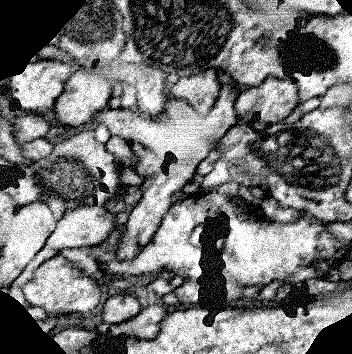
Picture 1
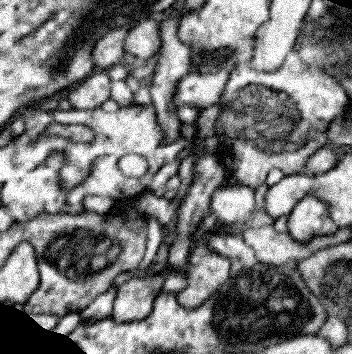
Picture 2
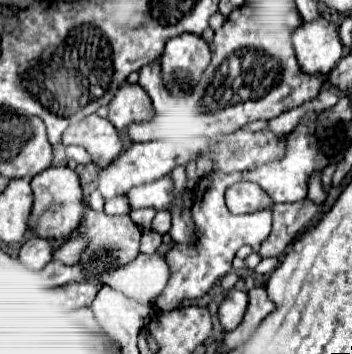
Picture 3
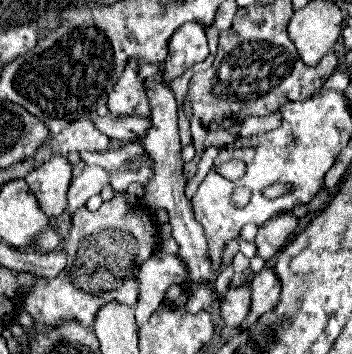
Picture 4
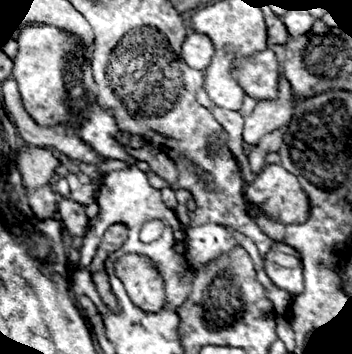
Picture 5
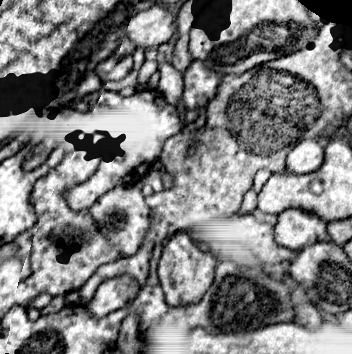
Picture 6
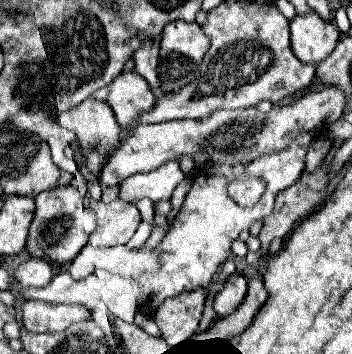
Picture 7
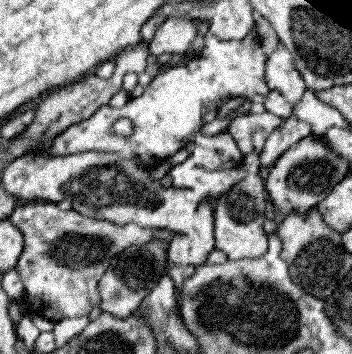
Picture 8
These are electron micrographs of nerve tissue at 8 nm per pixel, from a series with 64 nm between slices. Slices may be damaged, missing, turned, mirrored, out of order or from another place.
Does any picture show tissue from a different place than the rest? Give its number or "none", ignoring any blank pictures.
none

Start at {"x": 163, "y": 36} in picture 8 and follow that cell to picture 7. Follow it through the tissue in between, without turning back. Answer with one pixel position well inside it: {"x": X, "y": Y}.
{"x": 228, "y": 302}

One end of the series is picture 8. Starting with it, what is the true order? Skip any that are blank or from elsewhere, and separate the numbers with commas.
8, 7, 3, 1, 4, 2, 5, 6

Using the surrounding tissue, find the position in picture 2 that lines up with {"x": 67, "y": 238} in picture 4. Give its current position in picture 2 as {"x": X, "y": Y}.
{"x": 312, "y": 153}

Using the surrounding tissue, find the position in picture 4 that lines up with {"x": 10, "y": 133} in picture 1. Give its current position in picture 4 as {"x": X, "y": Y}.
{"x": 30, "y": 268}

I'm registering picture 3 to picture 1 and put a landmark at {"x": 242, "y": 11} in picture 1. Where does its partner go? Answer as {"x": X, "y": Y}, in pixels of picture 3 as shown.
{"x": 100, "y": 15}

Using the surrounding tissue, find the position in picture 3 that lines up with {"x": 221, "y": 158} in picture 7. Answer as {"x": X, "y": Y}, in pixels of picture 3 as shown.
{"x": 224, "y": 174}

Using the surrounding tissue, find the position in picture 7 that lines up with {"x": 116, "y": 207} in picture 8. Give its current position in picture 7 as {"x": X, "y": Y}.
{"x": 220, "y": 122}

